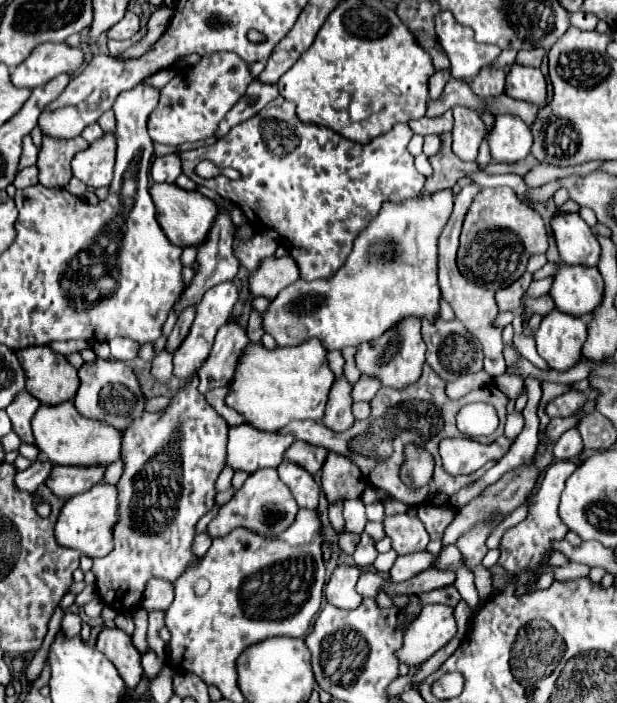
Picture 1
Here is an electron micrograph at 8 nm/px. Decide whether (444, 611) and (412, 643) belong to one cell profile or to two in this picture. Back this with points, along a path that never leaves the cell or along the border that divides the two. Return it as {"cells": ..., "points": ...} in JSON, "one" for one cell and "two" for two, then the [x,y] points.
{"cells":"one","points":[[428,625]]}

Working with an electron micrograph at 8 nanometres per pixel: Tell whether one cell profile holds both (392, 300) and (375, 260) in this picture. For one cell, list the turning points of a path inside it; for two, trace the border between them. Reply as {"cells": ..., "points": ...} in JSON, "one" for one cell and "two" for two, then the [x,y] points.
{"cells":"one","points":[[380,281]]}

